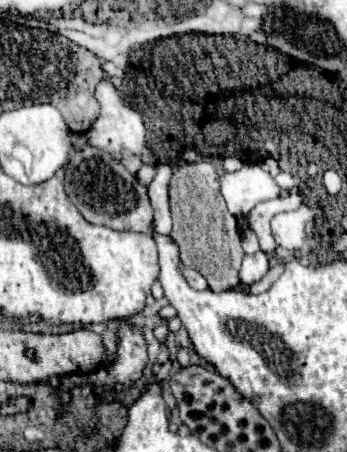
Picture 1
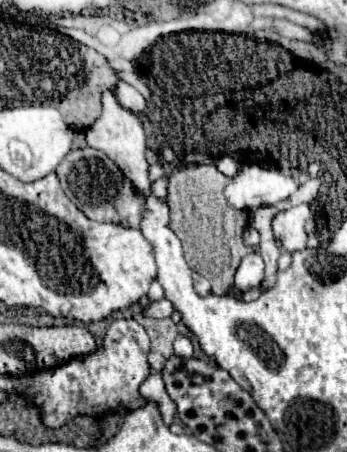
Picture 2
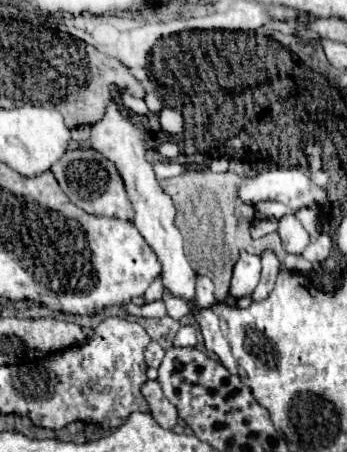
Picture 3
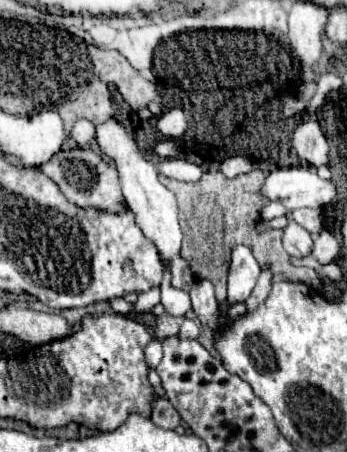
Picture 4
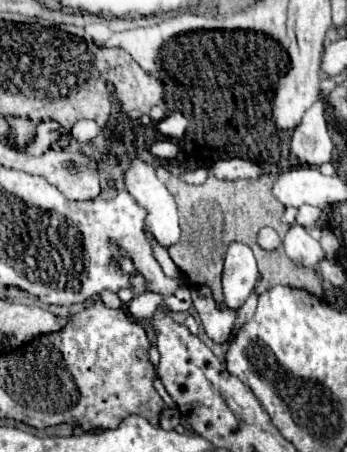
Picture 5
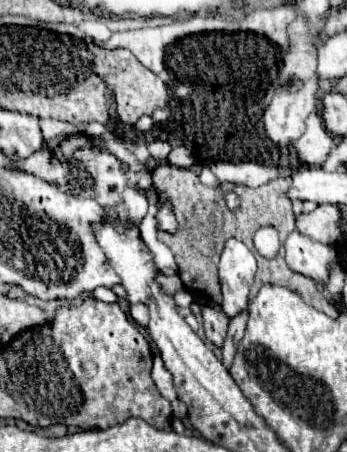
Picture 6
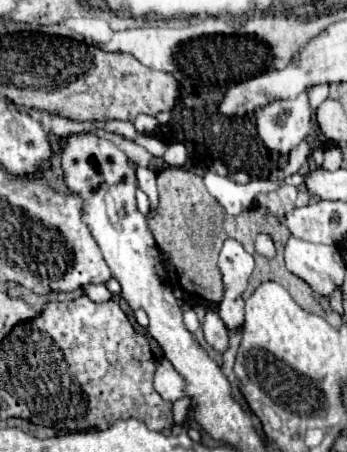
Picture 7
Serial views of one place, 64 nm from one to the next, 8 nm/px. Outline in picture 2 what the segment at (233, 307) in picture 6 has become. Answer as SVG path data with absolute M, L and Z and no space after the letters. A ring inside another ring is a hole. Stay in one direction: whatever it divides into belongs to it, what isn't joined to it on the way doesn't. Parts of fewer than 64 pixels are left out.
M252 252L242 258L236 272L236 288L246 292L254 286L260 286L264 280L264 260L258 252Z

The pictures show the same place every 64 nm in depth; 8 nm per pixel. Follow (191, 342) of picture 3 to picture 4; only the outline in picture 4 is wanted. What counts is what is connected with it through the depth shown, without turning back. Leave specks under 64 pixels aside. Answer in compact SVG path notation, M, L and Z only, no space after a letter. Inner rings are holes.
M184 320L184 324L180 326L180 340L196 340L198 338L198 326L192 320Z

